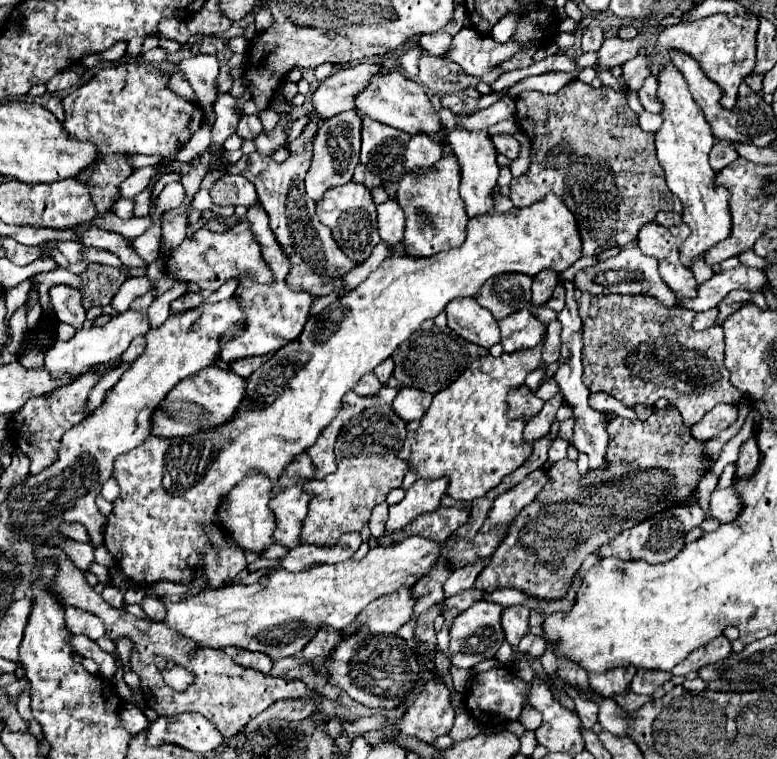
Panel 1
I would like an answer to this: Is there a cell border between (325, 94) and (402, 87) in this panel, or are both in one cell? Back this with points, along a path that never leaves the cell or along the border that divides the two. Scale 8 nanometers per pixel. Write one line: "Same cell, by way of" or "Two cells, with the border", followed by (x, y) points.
Two cells, with the border (355, 109), (354, 97), (357, 95), (357, 92), (360, 92), (368, 84), (368, 81), (371, 79), (371, 76), (378, 74), (379, 66)

